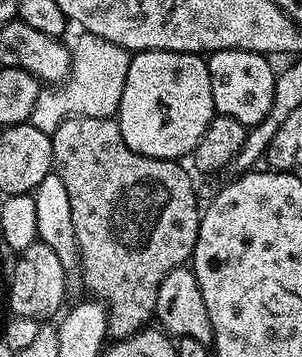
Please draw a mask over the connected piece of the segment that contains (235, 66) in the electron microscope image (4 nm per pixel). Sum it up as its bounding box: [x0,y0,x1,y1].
[207,48,278,126]

